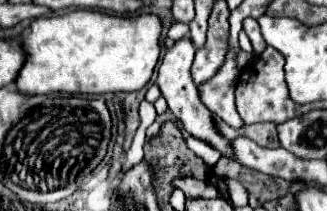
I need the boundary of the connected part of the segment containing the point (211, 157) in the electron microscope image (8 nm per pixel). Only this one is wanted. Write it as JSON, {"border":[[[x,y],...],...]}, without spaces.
{"border":[[[190,136],[190,138],[186,140],[186,144],[188,144],[188,148],[190,148],[198,158],[204,160],[204,164],[208,166],[208,176],[212,176],[212,174],[214,174],[214,166],[216,166],[216,162],[220,160],[220,152],[214,150],[210,144],[194,138],[194,136]]]}

